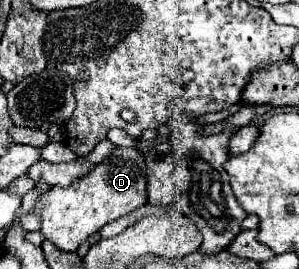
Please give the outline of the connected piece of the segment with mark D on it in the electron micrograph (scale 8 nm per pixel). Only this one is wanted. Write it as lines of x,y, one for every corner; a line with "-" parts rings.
115,148
107,160
97,164
69,188
55,186
45,192
35,204
35,214
41,216
41,232
47,240
63,252
77,252
87,236
145,204
145,156
135,148

